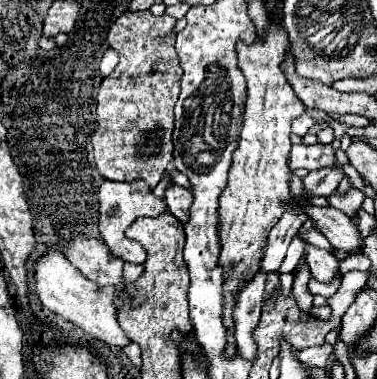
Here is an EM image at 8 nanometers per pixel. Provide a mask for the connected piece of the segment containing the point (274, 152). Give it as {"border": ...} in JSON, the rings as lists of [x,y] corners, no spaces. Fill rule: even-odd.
{"border":[[[269,23],[265,41],[257,39],[251,47],[243,43],[237,45],[239,69],[247,79],[247,101],[239,147],[233,153],[233,165],[229,171],[229,183],[219,197],[219,267],[223,269],[223,323],[227,327],[225,357],[231,357],[237,349],[233,337],[235,299],[243,289],[243,283],[251,281],[259,271],[259,259],[263,257],[267,235],[279,221],[279,215],[283,215],[283,201],[291,199],[289,177],[293,171],[287,167],[291,149],[291,121],[305,113],[305,105],[299,97],[295,97],[281,71],[281,61],[287,47],[287,31],[275,23]]]}

